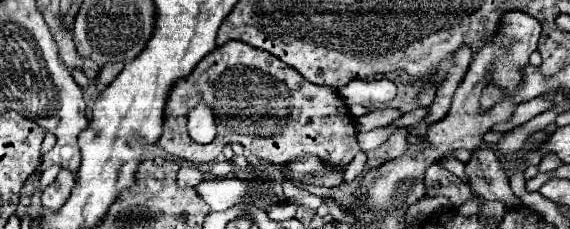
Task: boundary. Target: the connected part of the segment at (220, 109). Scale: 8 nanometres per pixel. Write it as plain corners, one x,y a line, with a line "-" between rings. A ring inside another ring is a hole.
228,41
224,47
216,47
188,77
174,85
164,119
164,133
158,145
170,157
194,163
216,159
230,143
240,143
252,155
278,165
288,165
304,155
316,155
324,165
338,171
344,171
358,153
356,123
334,87
308,83
296,69
280,63
268,51
248,47
240,41
-
196,103
208,103
212,113
216,113
218,135
208,145
188,139
188,111

